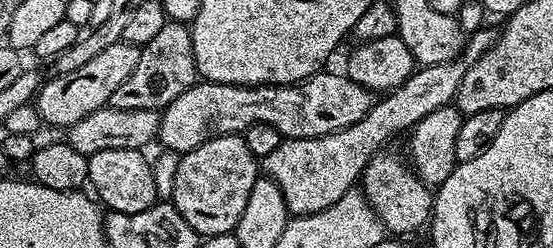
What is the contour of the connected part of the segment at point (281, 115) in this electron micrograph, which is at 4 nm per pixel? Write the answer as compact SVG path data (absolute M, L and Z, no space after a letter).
M322 70L302 80L300 84L261 84L257 88L248 88L238 84L211 84L198 82L191 85L175 102L171 102L160 113L161 121L158 124L156 139L161 142L161 148L178 154L195 150L203 142L220 136L236 136L244 134L248 128L256 124L266 124L286 140L299 138L319 138L332 132L343 130L347 126L355 126L355 122L362 120L371 110L375 102L374 93L368 92L359 82L351 82L349 77L340 71L329 72Z

